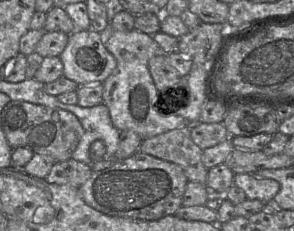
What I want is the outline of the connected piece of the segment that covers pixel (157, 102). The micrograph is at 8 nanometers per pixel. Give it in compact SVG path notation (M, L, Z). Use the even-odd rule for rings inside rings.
M109 25L100 32L105 47L115 57L117 65L110 76L103 82L103 103L108 107L114 126L120 131L133 131L142 139L189 125L185 118L175 112L163 112L163 97L171 91L159 91L150 74L149 60L162 49L151 35L137 30L121 32L113 30Z

